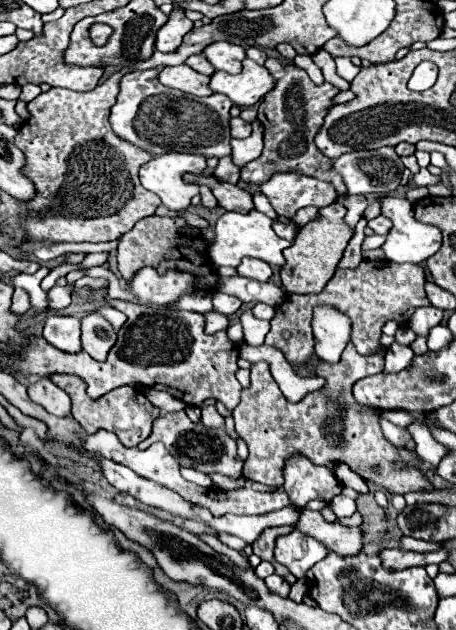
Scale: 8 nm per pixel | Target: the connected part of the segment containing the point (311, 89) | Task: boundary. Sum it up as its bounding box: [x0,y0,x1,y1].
[241,56,347,194]

